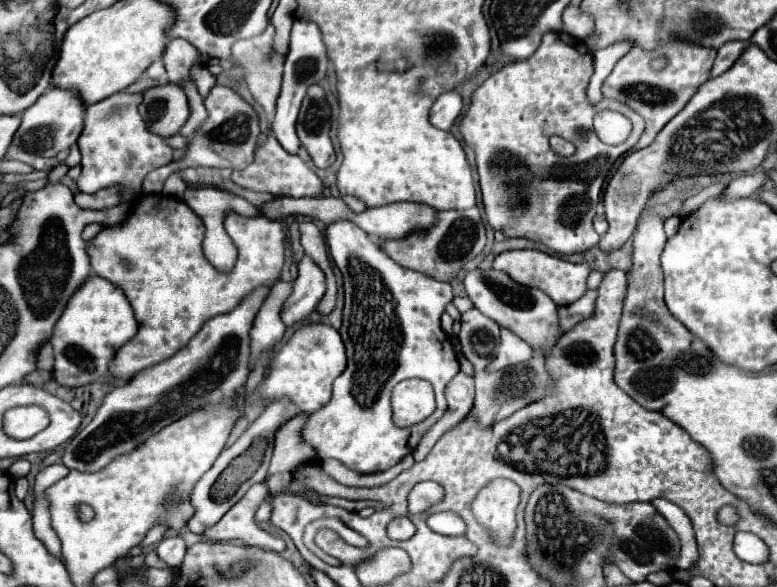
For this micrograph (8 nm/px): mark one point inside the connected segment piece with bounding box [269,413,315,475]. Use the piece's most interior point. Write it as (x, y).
(290, 451)

